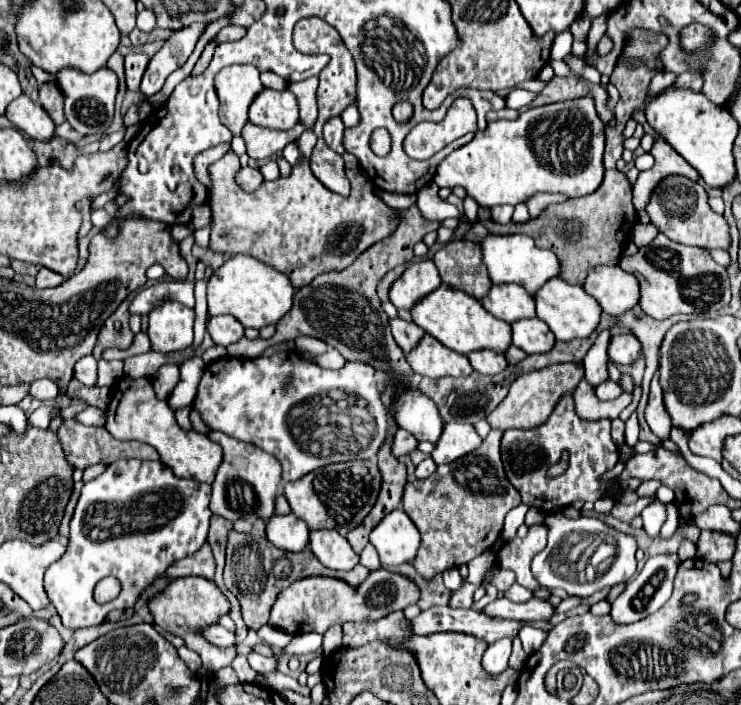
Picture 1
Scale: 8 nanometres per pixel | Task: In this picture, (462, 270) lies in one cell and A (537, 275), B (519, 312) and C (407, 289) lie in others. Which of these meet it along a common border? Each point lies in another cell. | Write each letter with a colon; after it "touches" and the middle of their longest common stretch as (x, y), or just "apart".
A: touches (483, 263)
B: touches (486, 292)
C: touches (437, 270)

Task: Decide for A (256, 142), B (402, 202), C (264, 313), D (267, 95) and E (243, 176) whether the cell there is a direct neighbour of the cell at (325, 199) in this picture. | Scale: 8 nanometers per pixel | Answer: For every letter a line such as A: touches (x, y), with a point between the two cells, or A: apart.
A: touches (302, 132)
B: touches (383, 200)
C: touches (267, 264)
D: touches (297, 103)
E: touches (241, 187)

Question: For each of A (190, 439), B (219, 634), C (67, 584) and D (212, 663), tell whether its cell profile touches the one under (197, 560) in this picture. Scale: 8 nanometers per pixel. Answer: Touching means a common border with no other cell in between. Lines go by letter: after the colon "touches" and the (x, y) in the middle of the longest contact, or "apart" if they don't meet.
A: apart
B: apart
C: touches (182, 558)
D: touches (194, 575)

